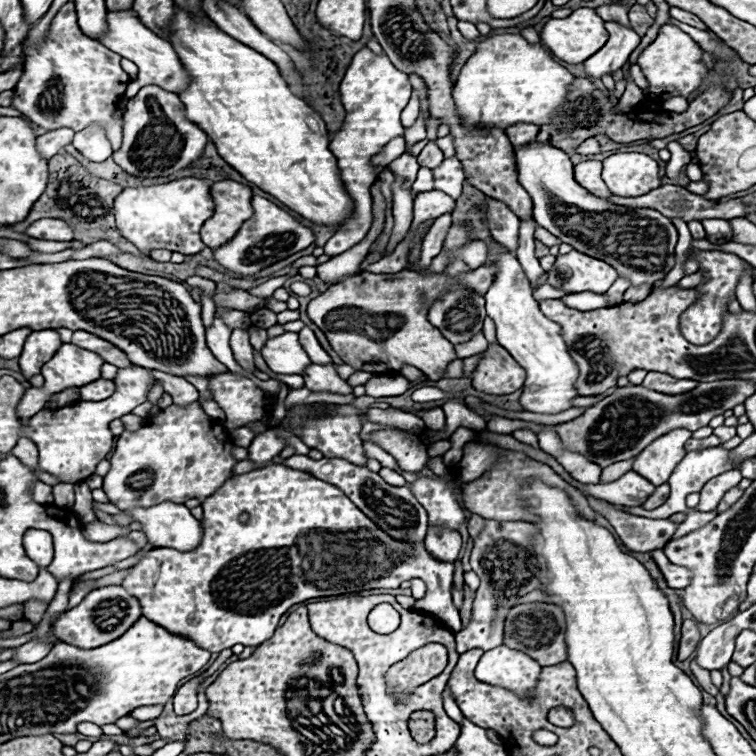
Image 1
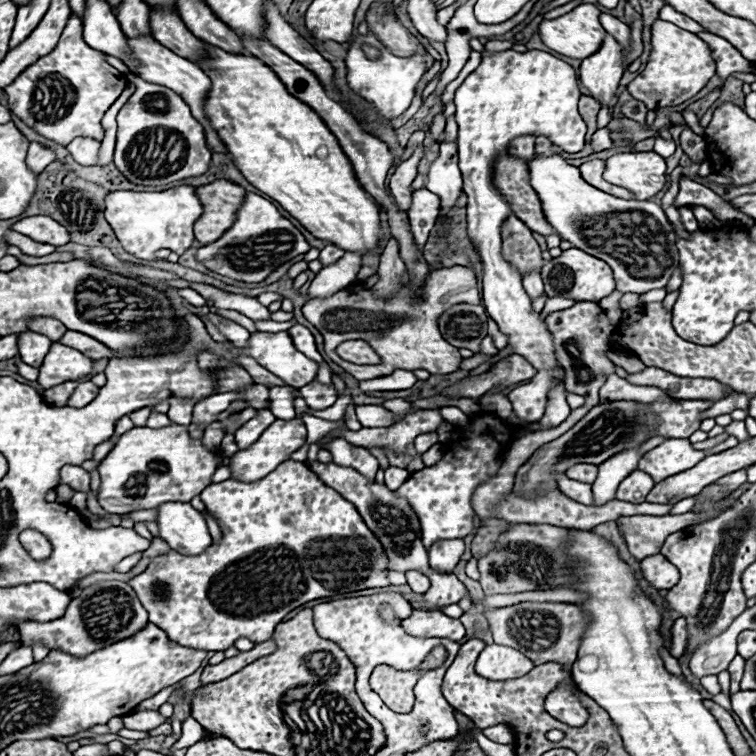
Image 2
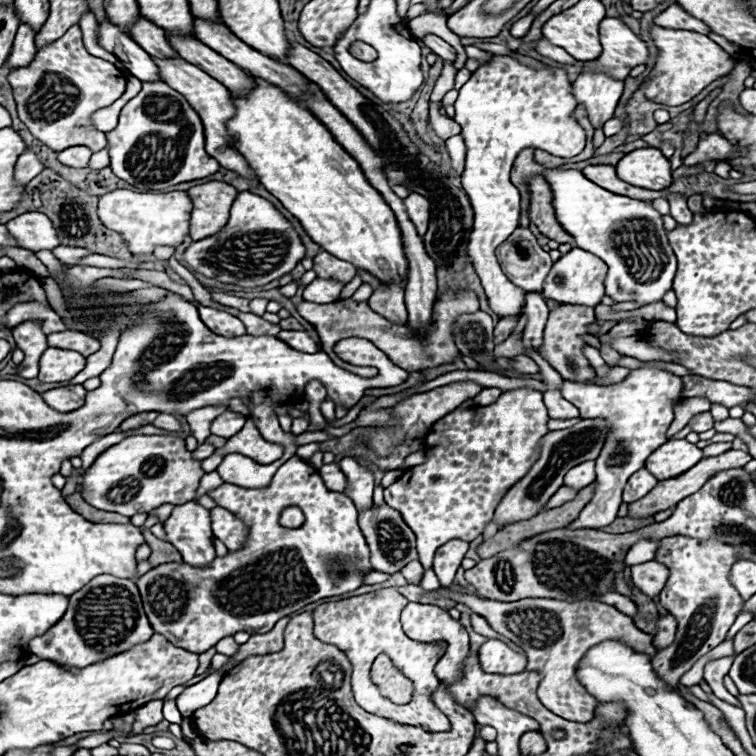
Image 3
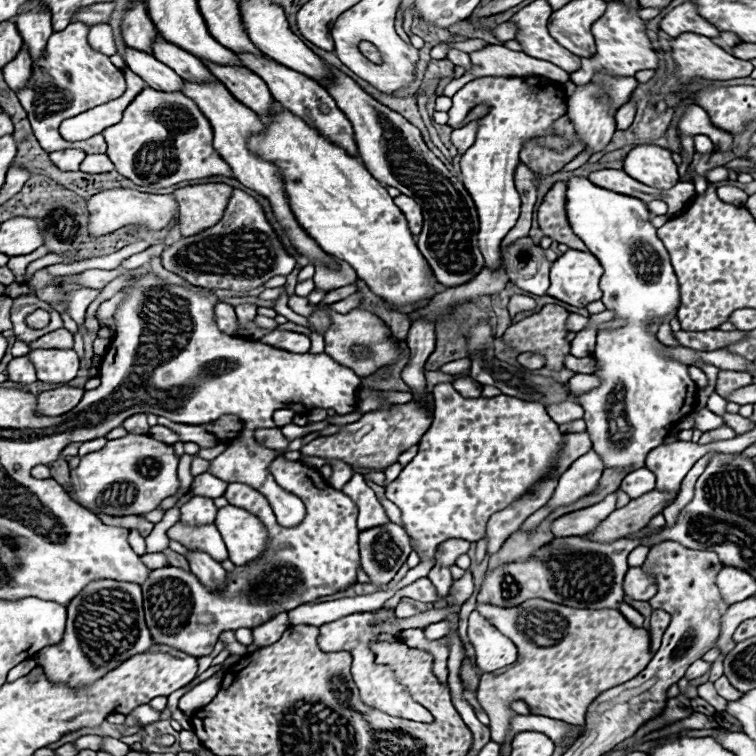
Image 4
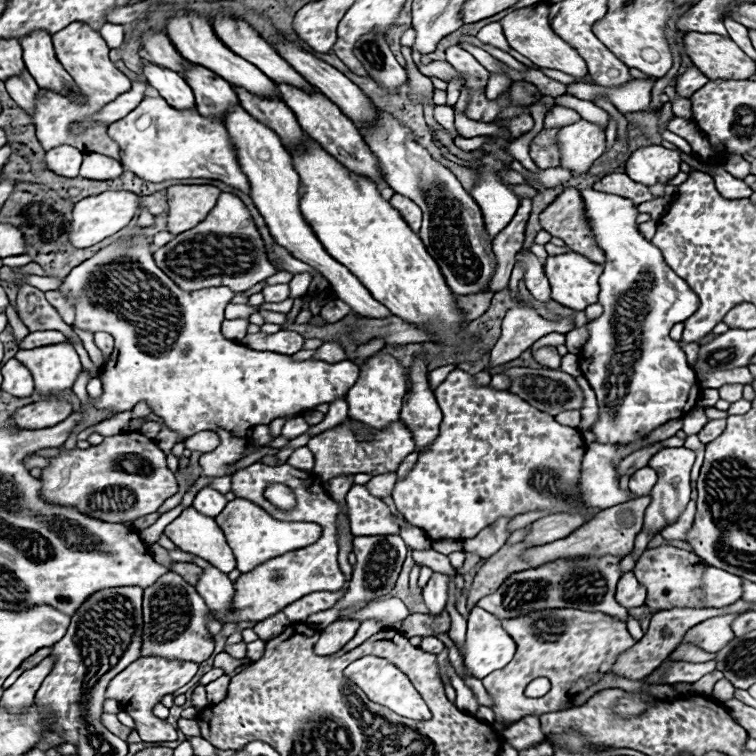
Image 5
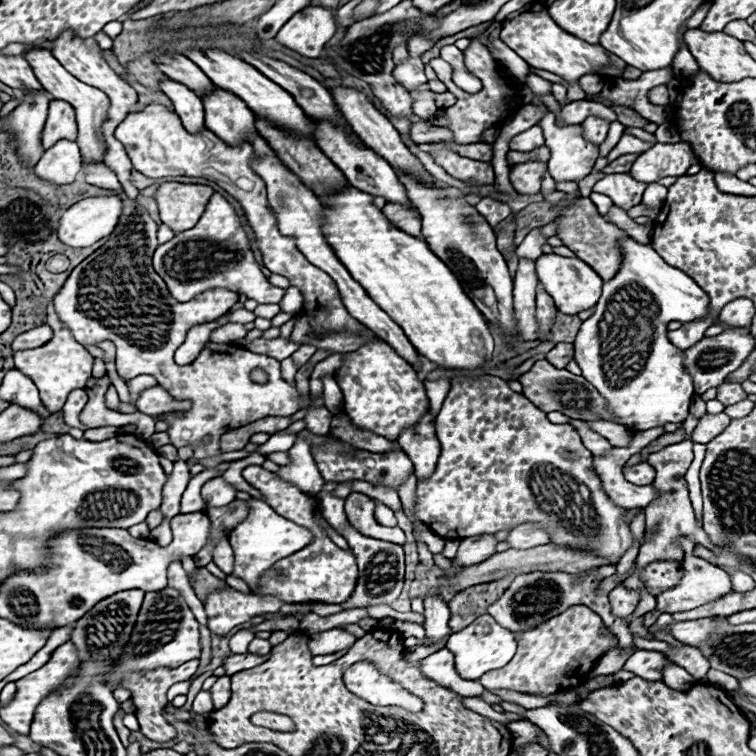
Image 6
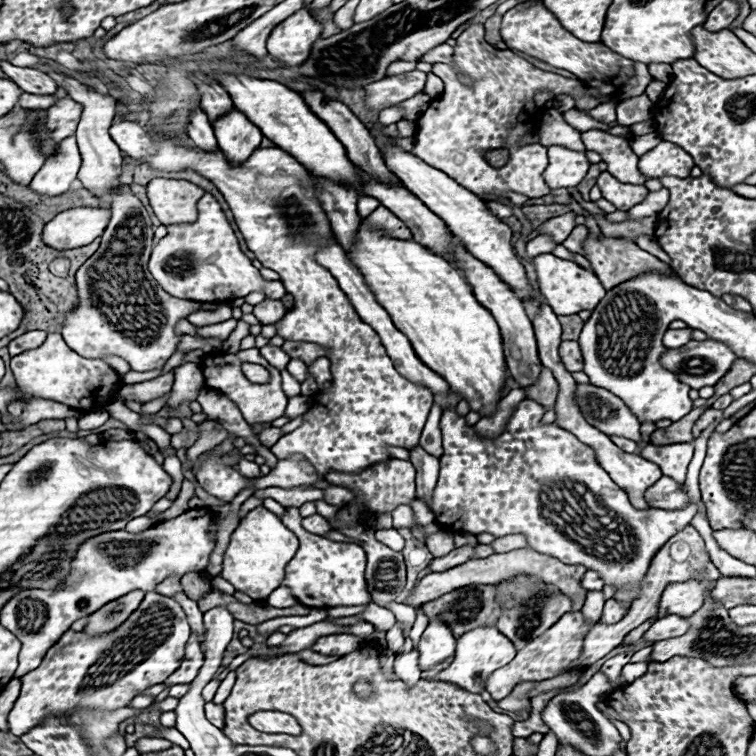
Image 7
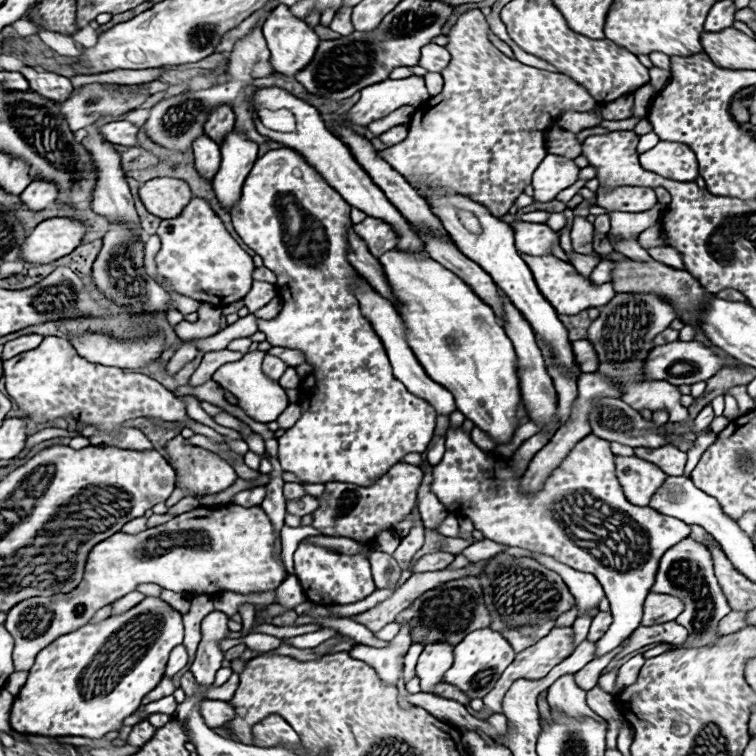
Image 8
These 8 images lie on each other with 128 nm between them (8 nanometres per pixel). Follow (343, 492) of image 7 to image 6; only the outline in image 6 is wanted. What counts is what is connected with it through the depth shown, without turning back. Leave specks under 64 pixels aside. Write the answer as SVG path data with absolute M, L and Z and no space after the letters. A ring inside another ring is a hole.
M374 499L374 502L377 506L377 512L375 512L375 518L381 525L394 527L397 525L397 519L395 517L394 512L382 504L381 502Z

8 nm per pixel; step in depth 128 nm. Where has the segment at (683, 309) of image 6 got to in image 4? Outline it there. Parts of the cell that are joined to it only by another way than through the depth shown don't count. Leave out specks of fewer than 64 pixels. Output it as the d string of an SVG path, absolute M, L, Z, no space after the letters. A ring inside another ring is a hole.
M572 178L568 180L568 216L570 226L580 236L580 240L590 248L590 252L600 258L604 266L604 274L600 280L600 288L604 292L602 302L608 310L612 310L616 316L626 320L624 326L598 332L598 342L594 350L594 358L598 362L598 370L594 376L600 378L600 386L590 390L584 396L574 397L566 386L566 391L574 402L582 404L584 408L584 422L586 432L590 432L590 440L594 442L594 450L602 456L606 468L632 468L644 466L644 458L650 450L662 444L664 436L668 436L670 428L686 414L694 410L698 386L688 374L688 366L680 364L678 360L670 360L662 356L660 342L656 338L656 332L650 332L650 322L658 320L662 324L664 316L670 312L676 312L680 306L680 286L678 278L672 270L670 256L658 240L656 228L650 224L650 212L648 208L632 196L624 196L606 188L594 186L588 178Z

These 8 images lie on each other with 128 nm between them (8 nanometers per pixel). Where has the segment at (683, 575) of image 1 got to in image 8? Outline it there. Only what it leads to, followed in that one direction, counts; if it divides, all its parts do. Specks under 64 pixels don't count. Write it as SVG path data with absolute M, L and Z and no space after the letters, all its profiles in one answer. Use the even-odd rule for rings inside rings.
M598 612L592 618L592 626L590 626L590 632L588 632L588 642L596 642L606 632L608 626L610 626L610 612Z

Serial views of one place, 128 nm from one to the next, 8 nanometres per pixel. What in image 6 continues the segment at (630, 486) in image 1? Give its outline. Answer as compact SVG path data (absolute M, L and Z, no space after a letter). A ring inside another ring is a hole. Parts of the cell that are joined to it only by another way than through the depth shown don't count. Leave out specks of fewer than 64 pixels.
M640 462L640 464L634 464L634 466L624 466L622 474L628 482L638 484L638 486L652 484L652 480L654 480L654 468L648 462Z

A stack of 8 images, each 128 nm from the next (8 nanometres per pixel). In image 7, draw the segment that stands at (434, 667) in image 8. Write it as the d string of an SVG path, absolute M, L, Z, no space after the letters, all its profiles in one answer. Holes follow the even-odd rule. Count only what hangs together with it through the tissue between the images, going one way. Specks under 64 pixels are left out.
M432 620L424 630L418 646L420 670L430 670L440 662L452 658L454 650L456 650L456 638L452 636L450 628L446 628L444 624L438 624L438 620Z

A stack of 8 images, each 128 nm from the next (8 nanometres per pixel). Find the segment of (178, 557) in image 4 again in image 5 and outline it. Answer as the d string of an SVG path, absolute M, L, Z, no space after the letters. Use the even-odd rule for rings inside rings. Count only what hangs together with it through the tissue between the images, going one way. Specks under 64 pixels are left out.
M176 562L174 566L172 566L172 570L176 572L176 574L180 574L188 584L192 584L192 586L196 586L196 582L198 582L198 578L200 578L200 574L202 574L202 568L200 566L196 566L196 564L190 564L190 562Z

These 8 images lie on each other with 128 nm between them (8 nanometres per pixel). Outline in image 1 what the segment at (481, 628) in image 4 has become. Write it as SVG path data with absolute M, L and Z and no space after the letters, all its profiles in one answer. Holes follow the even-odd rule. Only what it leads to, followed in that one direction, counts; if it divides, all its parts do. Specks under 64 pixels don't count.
M498 646L484 652L476 666L476 676L478 680L510 688L518 694L530 694L534 680L538 680L540 668L542 666L538 666L538 662L524 652L512 650L508 646Z

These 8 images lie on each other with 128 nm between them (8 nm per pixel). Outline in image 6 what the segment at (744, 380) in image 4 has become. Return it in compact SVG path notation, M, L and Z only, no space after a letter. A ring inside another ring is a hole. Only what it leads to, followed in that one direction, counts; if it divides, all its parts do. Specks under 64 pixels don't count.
M722 384L718 386L718 396L716 400L722 402L724 406L730 406L730 404L736 404L740 400L744 400L748 394L740 388L740 384Z

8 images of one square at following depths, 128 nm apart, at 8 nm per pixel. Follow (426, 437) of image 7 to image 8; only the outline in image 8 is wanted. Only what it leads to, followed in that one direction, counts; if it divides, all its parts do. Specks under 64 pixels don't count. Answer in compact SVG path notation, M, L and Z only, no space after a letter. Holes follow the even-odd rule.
M444 438L436 440L436 442L428 448L426 454L428 454L428 462L430 462L432 466L436 466L438 460L442 460L442 456L444 456Z

